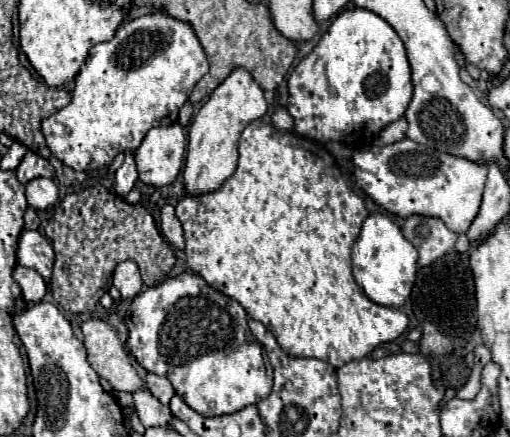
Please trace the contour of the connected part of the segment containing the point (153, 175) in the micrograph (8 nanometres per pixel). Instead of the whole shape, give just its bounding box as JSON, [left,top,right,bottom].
[135,123,185,187]

